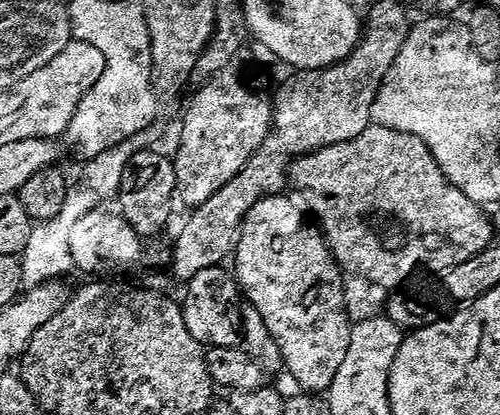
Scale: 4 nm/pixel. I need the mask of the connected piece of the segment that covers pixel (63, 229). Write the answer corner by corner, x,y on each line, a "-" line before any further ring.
151,121
145,129
137,129
133,137
105,149
105,153
97,153
86,160
83,167
83,180
79,188
68,190
61,211
51,220
36,222
29,233
29,241
25,241
21,252
23,280
28,288
35,287
47,280
62,280
75,267
73,253
70,252
70,238
73,227
86,214
96,210
106,199
114,200
119,194
119,186
127,170
127,163
140,153
154,148
163,135
163,127

